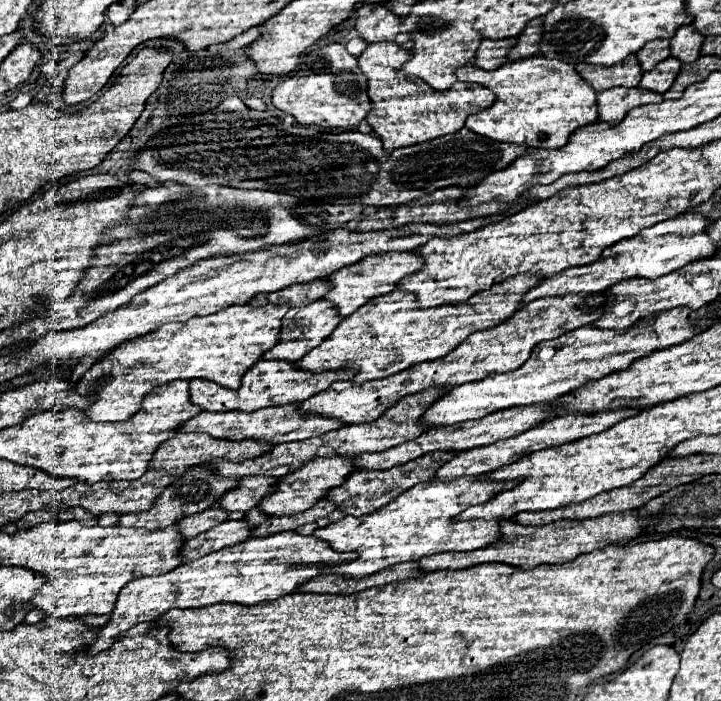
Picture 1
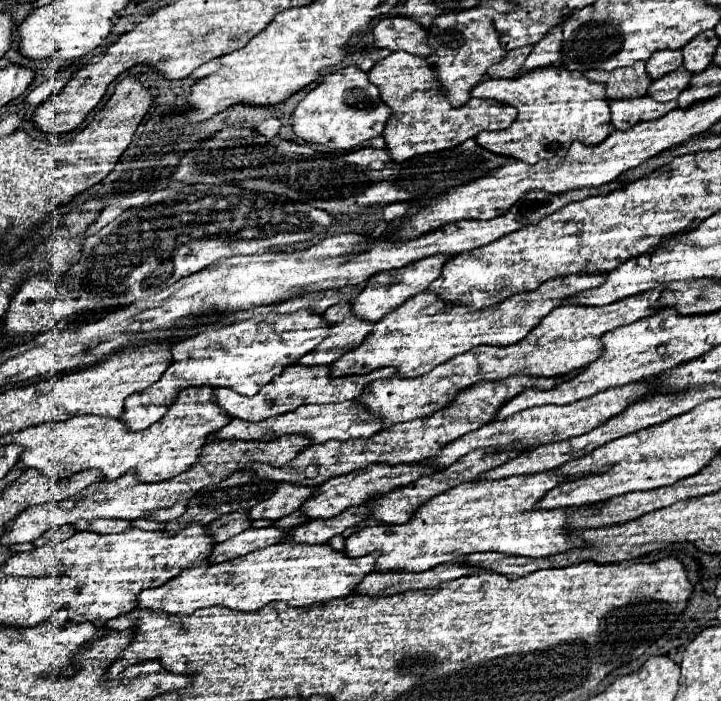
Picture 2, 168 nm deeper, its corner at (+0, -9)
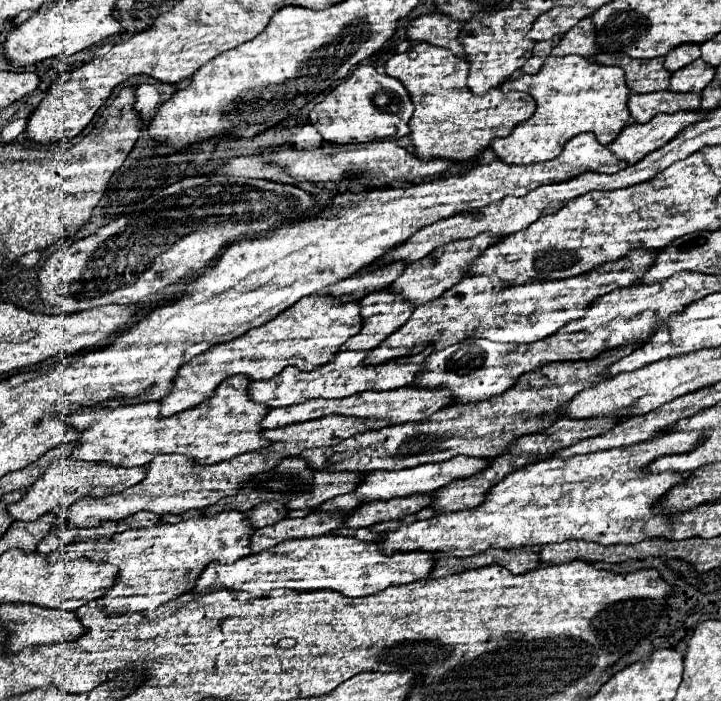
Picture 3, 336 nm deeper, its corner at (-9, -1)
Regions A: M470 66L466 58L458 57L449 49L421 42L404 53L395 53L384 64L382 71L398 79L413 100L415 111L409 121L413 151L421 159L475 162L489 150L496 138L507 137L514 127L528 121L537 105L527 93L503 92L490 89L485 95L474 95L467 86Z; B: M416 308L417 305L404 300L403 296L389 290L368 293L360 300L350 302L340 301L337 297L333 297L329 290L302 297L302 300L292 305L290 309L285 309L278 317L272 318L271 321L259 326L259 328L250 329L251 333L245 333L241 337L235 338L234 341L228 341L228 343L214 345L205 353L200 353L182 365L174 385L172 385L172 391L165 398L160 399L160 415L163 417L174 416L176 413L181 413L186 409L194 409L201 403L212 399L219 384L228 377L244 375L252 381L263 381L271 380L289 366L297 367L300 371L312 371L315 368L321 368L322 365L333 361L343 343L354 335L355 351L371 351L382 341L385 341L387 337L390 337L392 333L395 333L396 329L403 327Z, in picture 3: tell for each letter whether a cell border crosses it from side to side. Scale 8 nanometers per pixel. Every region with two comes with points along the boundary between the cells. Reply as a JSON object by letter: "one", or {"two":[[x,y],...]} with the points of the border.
{"A":"one","B":{"two":[[358,300],[362,324],[356,335]]}}

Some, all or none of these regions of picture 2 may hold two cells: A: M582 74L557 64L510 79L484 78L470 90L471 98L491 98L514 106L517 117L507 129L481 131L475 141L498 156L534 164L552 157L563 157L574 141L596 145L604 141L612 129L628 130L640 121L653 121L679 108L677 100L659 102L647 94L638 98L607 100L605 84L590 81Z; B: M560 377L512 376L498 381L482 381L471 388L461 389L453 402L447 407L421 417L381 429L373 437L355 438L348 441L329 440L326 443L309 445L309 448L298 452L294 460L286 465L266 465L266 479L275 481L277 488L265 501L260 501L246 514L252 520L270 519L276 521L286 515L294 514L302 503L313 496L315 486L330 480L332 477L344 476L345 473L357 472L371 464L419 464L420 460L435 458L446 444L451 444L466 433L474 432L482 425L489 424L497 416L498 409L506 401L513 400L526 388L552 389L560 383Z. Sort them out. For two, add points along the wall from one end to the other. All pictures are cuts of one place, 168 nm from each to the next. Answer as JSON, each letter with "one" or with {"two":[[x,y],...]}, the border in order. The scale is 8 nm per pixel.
{"A":{"two":[[609,100],[608,107],[612,128]]},"B":{"two":[[277,484],[280,482],[292,482],[294,484],[309,485],[314,488]]}}

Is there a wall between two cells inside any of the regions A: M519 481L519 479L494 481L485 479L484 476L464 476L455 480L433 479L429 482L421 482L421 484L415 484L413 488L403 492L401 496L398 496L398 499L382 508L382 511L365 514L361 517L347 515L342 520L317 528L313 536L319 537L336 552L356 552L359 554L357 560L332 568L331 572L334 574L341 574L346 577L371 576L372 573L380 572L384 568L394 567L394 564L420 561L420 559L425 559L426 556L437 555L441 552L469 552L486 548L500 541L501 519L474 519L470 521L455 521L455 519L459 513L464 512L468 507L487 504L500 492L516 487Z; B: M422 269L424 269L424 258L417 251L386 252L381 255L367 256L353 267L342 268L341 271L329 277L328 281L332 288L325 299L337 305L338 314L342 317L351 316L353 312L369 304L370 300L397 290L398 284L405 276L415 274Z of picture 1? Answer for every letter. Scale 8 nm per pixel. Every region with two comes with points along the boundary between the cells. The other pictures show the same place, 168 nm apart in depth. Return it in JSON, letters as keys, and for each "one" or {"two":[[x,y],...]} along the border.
{"A":"one","B":"one"}

